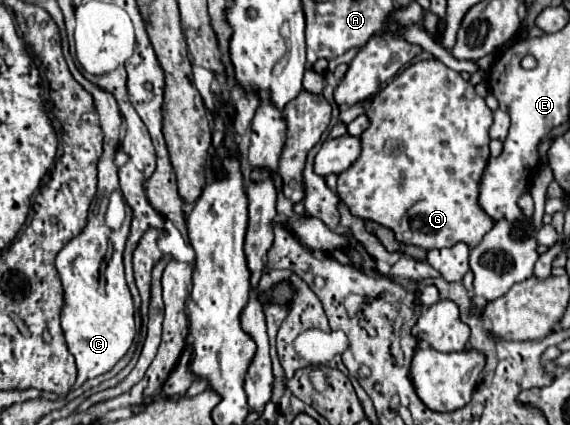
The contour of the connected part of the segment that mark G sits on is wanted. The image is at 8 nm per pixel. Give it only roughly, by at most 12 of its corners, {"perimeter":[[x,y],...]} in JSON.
{"perimeter":[[438,59],[372,99],[338,175],[400,243],[474,249],[492,111]]}

